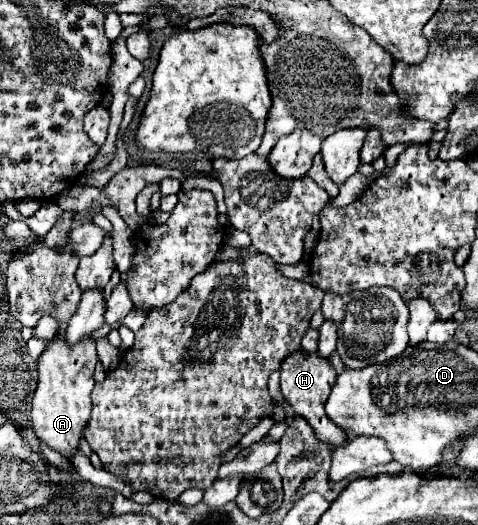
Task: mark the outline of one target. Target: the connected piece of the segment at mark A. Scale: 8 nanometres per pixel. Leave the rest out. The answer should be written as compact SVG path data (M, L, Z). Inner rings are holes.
M84 338L80 344L70 348L66 340L50 342L42 356L38 358L38 388L32 400L32 428L34 434L48 444L52 450L60 452L66 458L78 454L80 440L92 412L90 392L94 388L94 366L98 362L96 344L92 338Z

